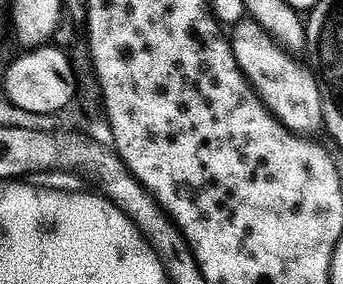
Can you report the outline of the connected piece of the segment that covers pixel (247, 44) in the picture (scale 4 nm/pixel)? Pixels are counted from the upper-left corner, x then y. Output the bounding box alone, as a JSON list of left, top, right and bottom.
[232,20,325,136]

